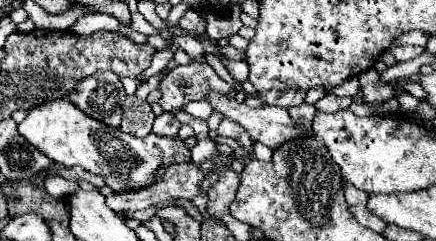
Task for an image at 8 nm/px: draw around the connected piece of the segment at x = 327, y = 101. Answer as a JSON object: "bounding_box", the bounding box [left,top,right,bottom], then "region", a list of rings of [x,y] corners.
{"bounding_box":[314,96,352,112],"region":[[[324,96],[320,98],[314,106],[316,110],[320,112],[338,112],[338,110],[344,110],[352,104],[352,98],[338,98],[338,96]]]}

